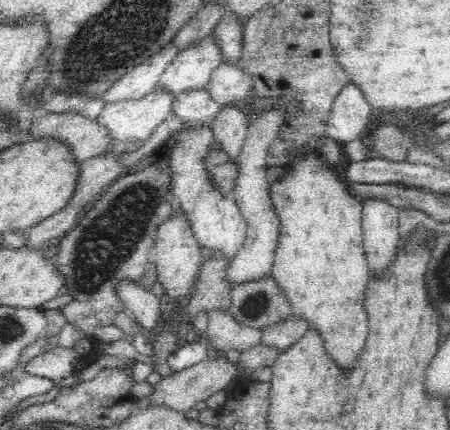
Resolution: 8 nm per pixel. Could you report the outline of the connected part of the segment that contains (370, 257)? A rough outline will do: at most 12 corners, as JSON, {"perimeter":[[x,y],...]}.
{"perimeter":[[361,202],[363,246],[373,276],[395,258],[398,208]]}

